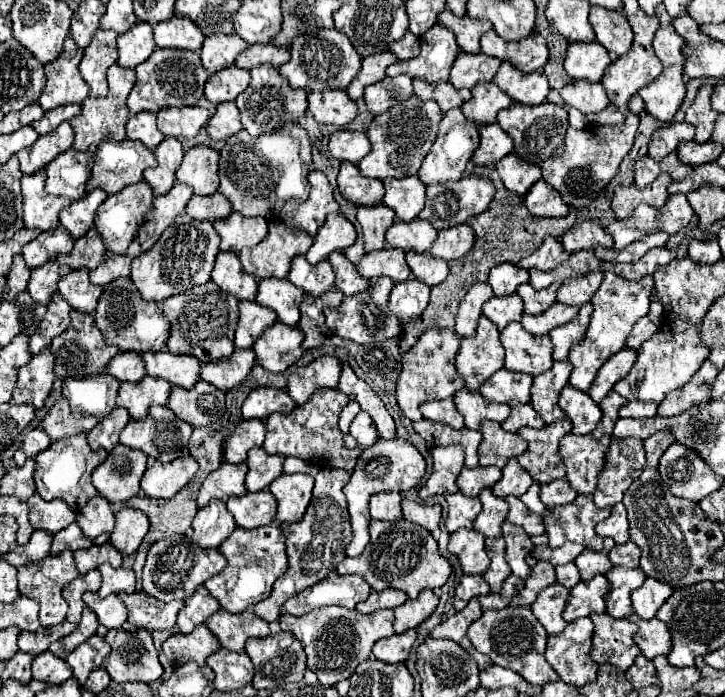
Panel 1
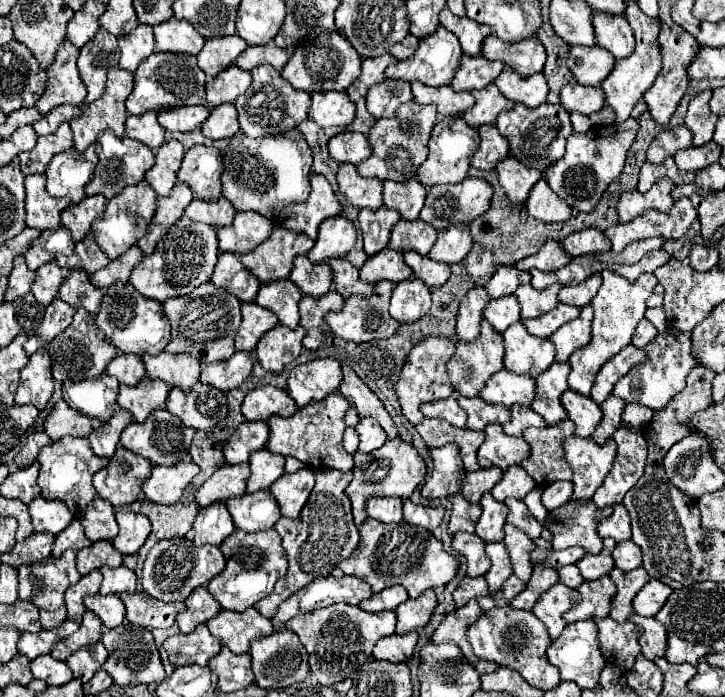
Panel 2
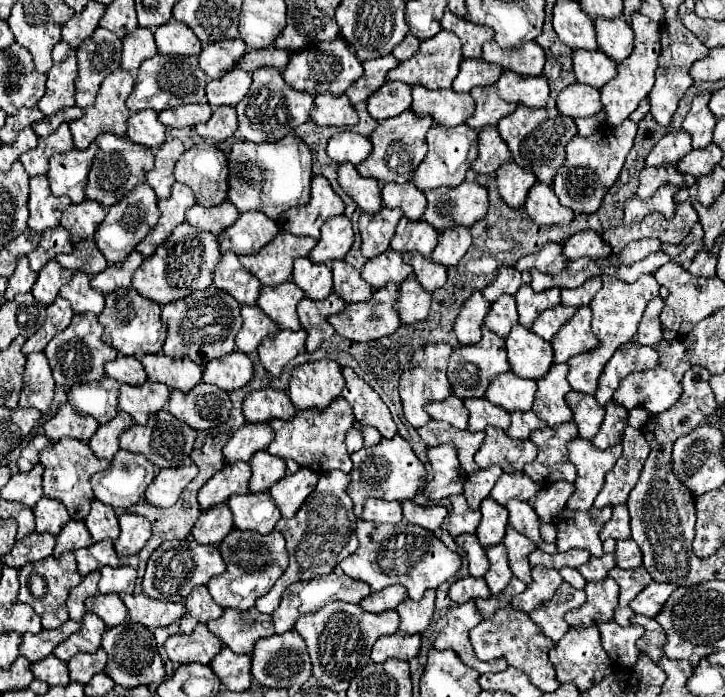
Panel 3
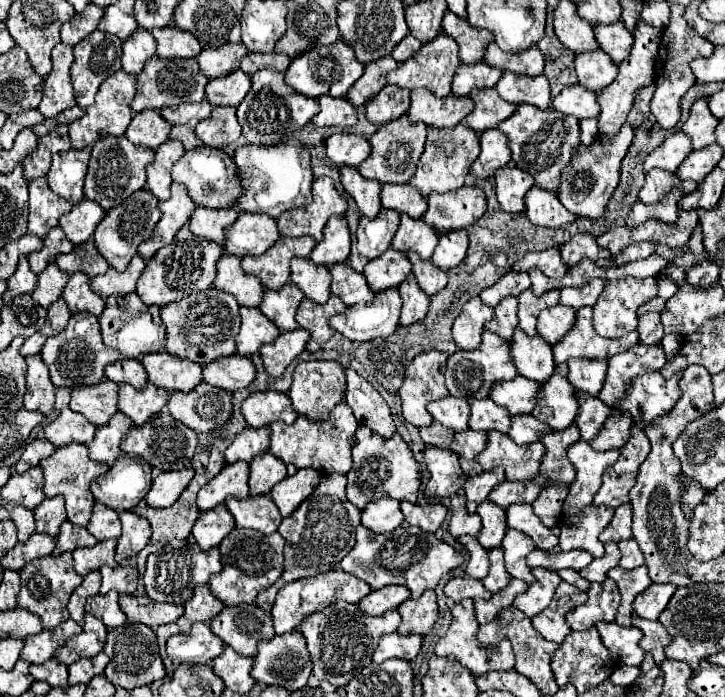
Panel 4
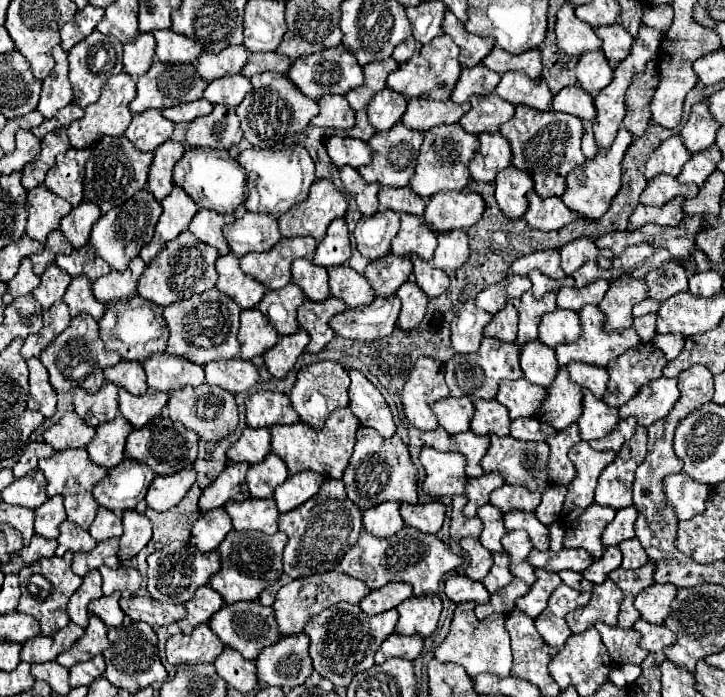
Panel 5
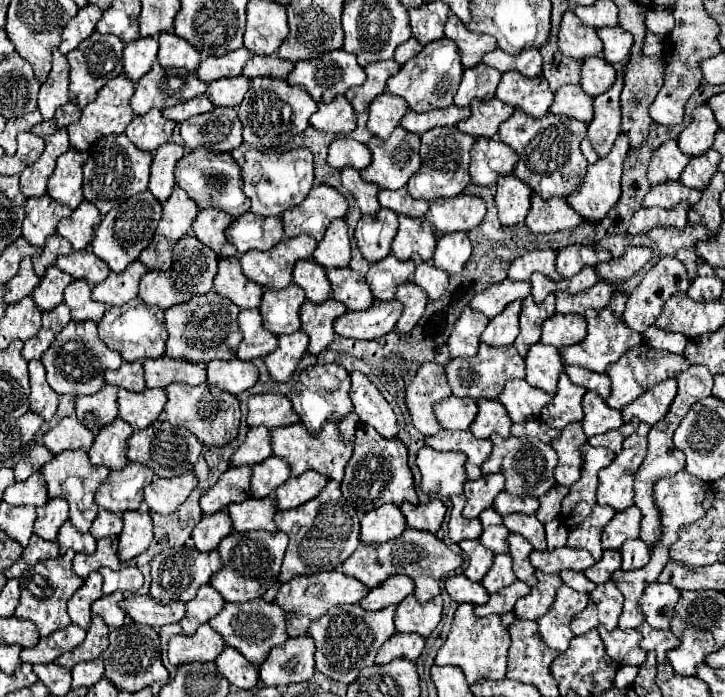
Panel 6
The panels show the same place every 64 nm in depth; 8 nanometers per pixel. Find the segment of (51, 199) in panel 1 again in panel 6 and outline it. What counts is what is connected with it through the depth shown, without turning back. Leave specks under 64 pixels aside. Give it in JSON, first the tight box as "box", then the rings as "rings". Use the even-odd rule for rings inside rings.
{"box":[22,196,72,248],"rings":[[[48,196],[32,198],[26,202],[26,218],[22,224],[22,236],[30,244],[44,248],[46,238],[56,232],[56,224],[62,218],[68,218],[70,214],[72,210],[68,206],[56,204]]]}

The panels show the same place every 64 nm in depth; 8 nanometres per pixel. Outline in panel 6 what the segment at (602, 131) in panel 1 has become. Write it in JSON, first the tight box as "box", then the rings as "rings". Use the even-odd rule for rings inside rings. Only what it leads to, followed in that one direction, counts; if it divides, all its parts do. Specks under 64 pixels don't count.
{"box":[568,134,628,222],"rings":[[[624,134],[618,136],[612,152],[604,158],[600,158],[596,164],[588,166],[588,172],[584,176],[584,182],[582,182],[582,188],[572,192],[568,196],[568,204],[586,220],[592,220],[592,222],[600,222],[620,200],[620,176],[622,176],[622,162],[624,162],[624,156],[628,152],[628,140],[624,140]]]}

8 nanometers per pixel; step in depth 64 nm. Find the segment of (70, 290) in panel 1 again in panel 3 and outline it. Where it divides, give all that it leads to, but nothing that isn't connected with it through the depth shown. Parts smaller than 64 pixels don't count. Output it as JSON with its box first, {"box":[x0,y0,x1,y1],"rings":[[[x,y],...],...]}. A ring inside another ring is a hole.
{"box":[60,272,104,316],"rings":[[[86,272],[74,274],[72,280],[60,288],[60,296],[70,302],[74,312],[92,312],[98,316],[104,310],[104,294],[90,286]]]}

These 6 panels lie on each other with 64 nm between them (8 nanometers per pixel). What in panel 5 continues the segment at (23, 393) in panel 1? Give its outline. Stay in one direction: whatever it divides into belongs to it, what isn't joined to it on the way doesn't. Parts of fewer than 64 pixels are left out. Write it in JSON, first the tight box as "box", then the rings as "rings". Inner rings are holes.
{"box":[28,358,56,418],"rings":[[[38,358],[28,360],[30,370],[30,394],[28,394],[28,408],[42,412],[44,418],[50,418],[56,412],[56,392],[48,384],[48,372]]]}

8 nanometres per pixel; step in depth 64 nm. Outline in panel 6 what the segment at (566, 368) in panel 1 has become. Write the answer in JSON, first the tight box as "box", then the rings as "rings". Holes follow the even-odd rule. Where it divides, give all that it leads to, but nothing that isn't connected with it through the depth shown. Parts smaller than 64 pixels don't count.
{"box":[542,374,586,430],"rings":[[[566,374],[560,376],[558,392],[552,398],[552,402],[542,410],[542,420],[550,428],[562,430],[570,422],[580,422],[584,418],[582,412],[582,396],[586,388],[580,388],[578,384],[572,384]]]}

